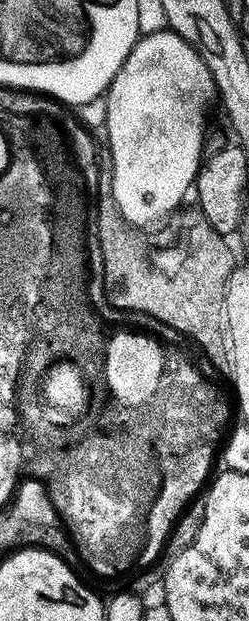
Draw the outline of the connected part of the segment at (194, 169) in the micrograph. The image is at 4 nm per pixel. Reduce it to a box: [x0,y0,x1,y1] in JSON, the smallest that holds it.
[104,29,216,233]

